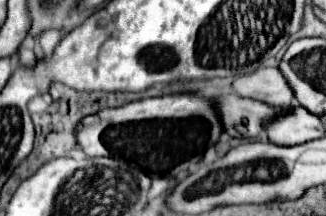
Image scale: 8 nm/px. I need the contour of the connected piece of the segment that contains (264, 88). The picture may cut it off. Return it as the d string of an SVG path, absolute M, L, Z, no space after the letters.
M258 68L252 74L240 76L232 82L232 88L236 94L268 102L272 106L290 108L294 92L290 92L290 84L286 84L286 78L278 68Z

